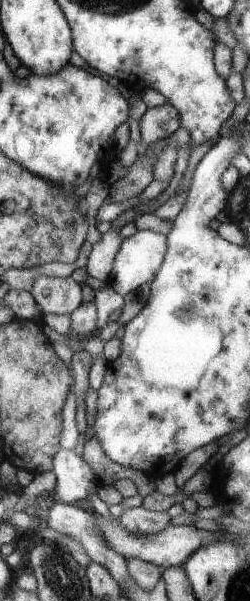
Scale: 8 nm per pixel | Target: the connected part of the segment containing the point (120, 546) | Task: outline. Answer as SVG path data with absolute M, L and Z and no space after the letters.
M94 513L94 518L96 518L96 526L102 530L104 534L104 540L108 542L108 546L112 550L116 550L118 554L122 554L124 559L129 558L140 558L145 562L150 564L155 564L162 570L172 568L172 566L184 565L186 558L200 546L204 544L212 544L212 540L218 540L220 536L227 535L225 532L207 532L206 530L200 530L196 526L168 526L164 528L161 532L156 532L156 534L132 534L128 530L124 530L124 526L116 520L117 518L109 518L108 515L102 516L101 514Z

